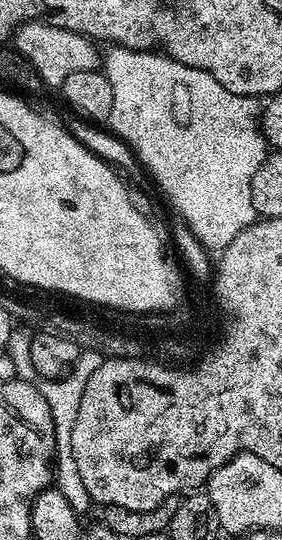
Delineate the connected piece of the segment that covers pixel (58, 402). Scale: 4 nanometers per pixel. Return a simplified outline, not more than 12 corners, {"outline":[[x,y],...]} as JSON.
{"outline":[[84,350],[40,392],[56,427],[54,486],[78,513],[93,507],[70,446],[78,402],[102,356]]}

